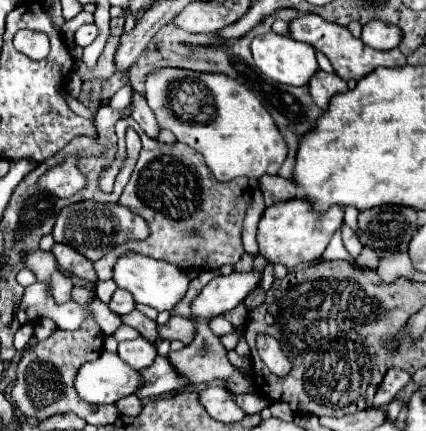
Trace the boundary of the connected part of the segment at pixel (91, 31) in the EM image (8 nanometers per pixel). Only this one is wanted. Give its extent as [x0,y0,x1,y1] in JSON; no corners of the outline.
[74,23,98,47]

